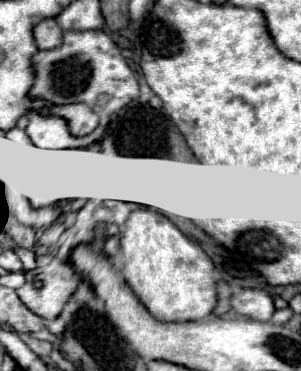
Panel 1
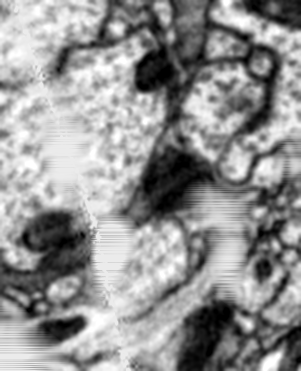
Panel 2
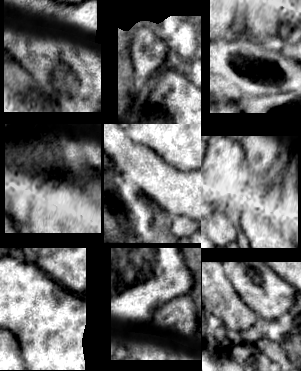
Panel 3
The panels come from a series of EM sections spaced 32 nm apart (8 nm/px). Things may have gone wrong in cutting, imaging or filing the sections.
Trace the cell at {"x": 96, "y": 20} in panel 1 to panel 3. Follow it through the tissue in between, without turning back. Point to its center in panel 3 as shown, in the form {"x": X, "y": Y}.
{"x": 180, "y": 316}

